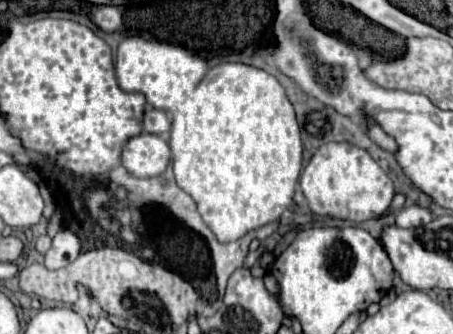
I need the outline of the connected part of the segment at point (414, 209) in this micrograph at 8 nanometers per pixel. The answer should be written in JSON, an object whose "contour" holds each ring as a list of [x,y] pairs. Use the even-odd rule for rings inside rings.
{"contour":[[[405,206],[397,212],[397,220],[395,224],[401,226],[401,228],[415,228],[415,226],[421,226],[421,224],[427,224],[433,220],[433,214],[429,208],[423,208],[423,206]]]}

